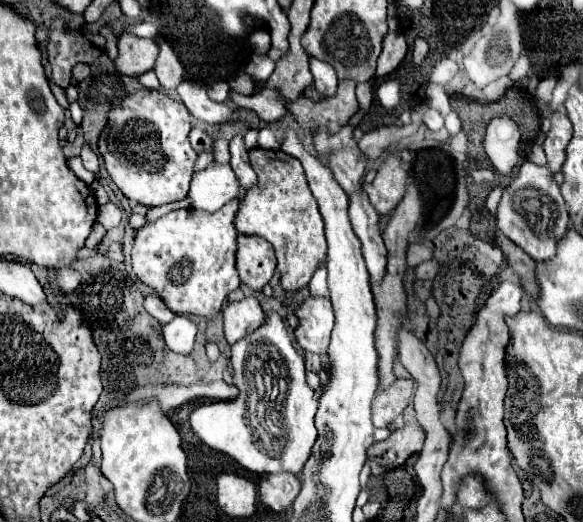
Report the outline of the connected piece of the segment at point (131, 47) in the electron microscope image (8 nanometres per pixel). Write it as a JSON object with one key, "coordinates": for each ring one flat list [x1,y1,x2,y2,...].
{"coordinates":[[122,33,118,39,118,57,114,67,124,75,142,75,150,71,156,63,158,47,152,39,140,39,128,33]]}

